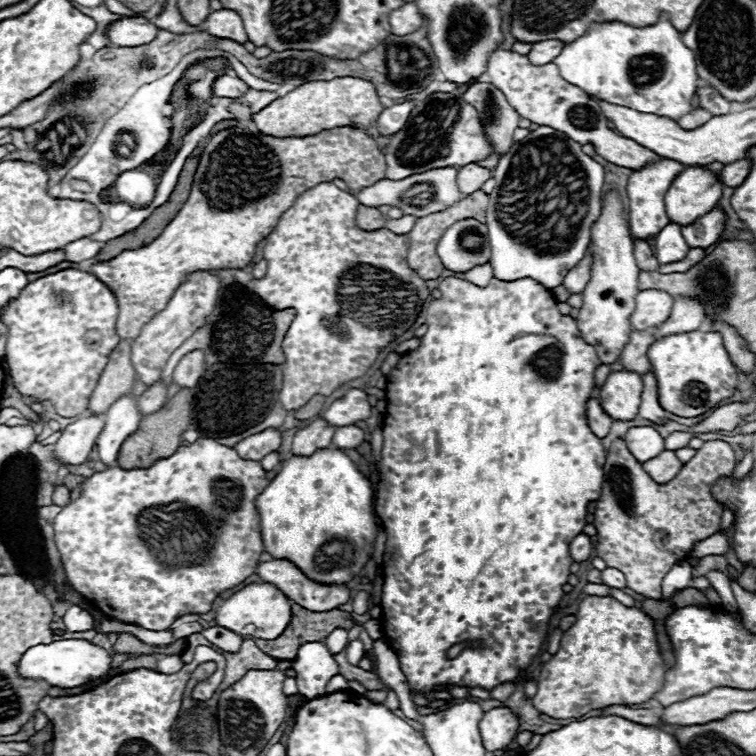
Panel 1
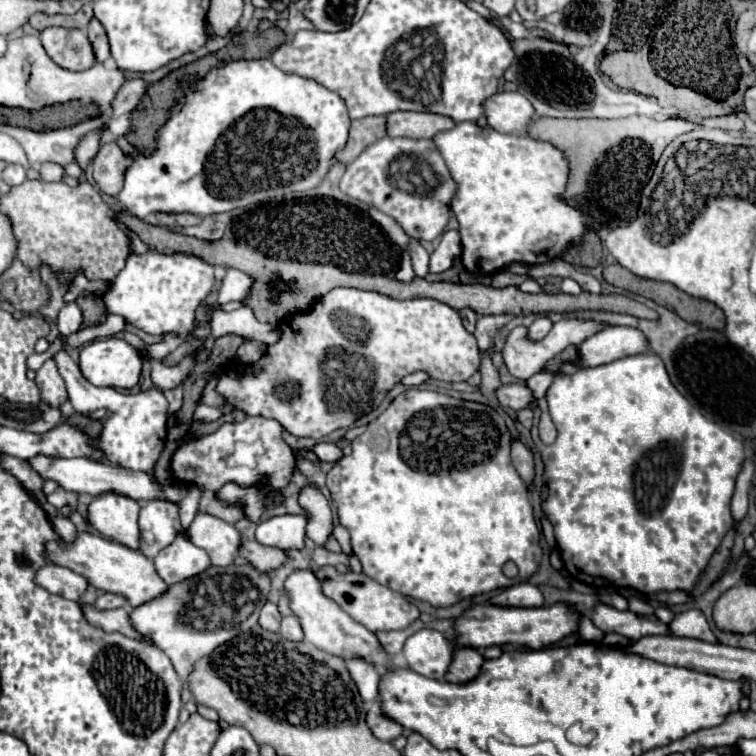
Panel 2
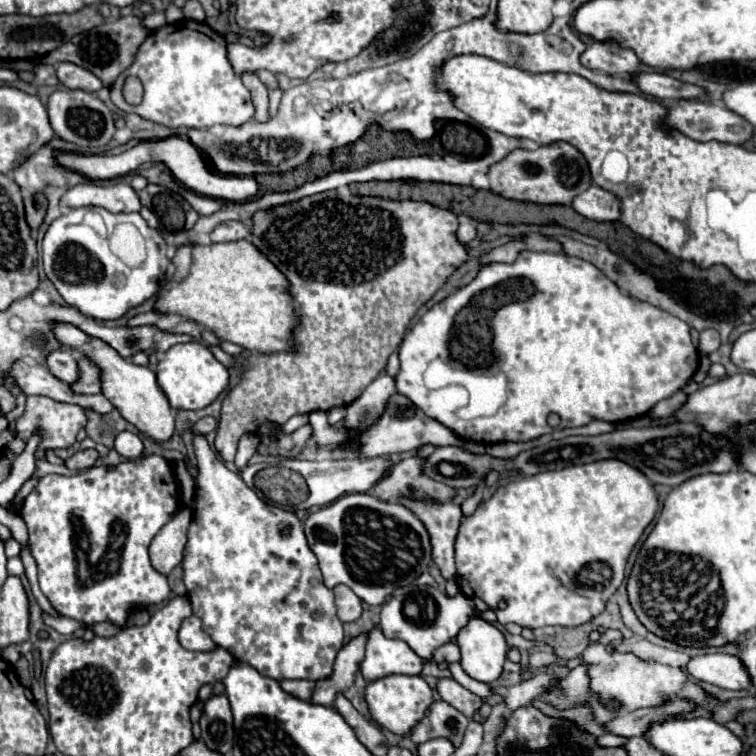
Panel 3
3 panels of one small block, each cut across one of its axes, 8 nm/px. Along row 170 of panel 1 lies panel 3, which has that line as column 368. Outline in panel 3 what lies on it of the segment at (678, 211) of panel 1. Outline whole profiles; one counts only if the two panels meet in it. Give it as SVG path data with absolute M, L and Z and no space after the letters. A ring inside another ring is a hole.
M384 676L368 682L364 688L364 700L368 704L372 720L394 734L408 734L414 724L428 714L428 708L434 702L432 694L432 688L420 676Z

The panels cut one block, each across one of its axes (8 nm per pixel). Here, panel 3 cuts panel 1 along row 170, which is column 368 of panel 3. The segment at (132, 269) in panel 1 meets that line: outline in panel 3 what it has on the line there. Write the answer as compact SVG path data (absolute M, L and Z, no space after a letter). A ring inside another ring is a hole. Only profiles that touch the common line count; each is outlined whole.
M338 190L300 198L300 202L276 206L276 210L254 212L250 242L288 278L288 292L294 300L298 324L292 328L294 346L290 350L250 354L240 382L224 396L214 440L220 458L234 460L240 436L254 432L264 420L284 424L294 414L352 404L386 368L388 356L398 350L416 308L428 302L468 258L464 244L456 240L456 230L456 214L430 202L384 200L376 196L338 194Z

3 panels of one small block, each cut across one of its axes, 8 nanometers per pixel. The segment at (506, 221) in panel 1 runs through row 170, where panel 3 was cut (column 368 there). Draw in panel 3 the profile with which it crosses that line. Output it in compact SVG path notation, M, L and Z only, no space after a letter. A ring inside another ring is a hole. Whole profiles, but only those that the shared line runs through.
M346 494L336 502L312 512L304 520L304 532L312 552L320 562L324 584L328 588L346 584L356 592L358 598L362 598L366 604L372 606L382 604L386 596L390 596L396 588L416 582L418 576L430 568L432 562L430 536L420 518L400 502L380 502L380 498L372 494Z

